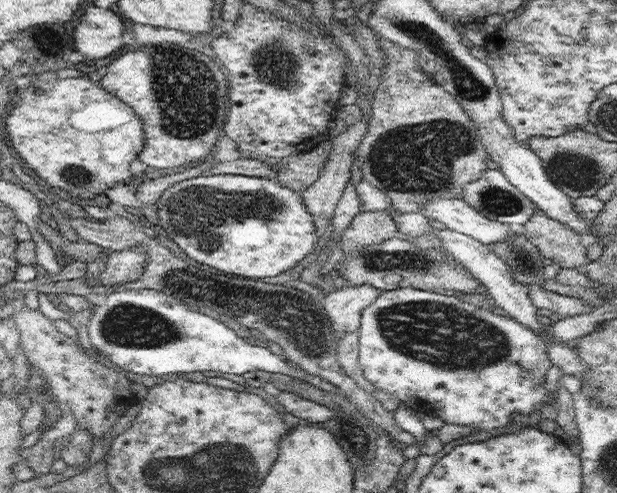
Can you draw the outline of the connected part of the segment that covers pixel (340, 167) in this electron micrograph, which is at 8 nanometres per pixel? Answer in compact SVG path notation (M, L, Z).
M362 115L362 118L356 125L348 127L343 133L333 139L333 148L328 161L325 163L324 170L320 173L315 183L302 193L307 212L314 219L324 217L324 219L330 221L335 214L336 204L340 201L343 191L346 189L346 184L348 184L350 179L350 169L352 164L354 164L352 152L358 151L358 145L360 145L364 134L368 131L370 119L371 117Z

